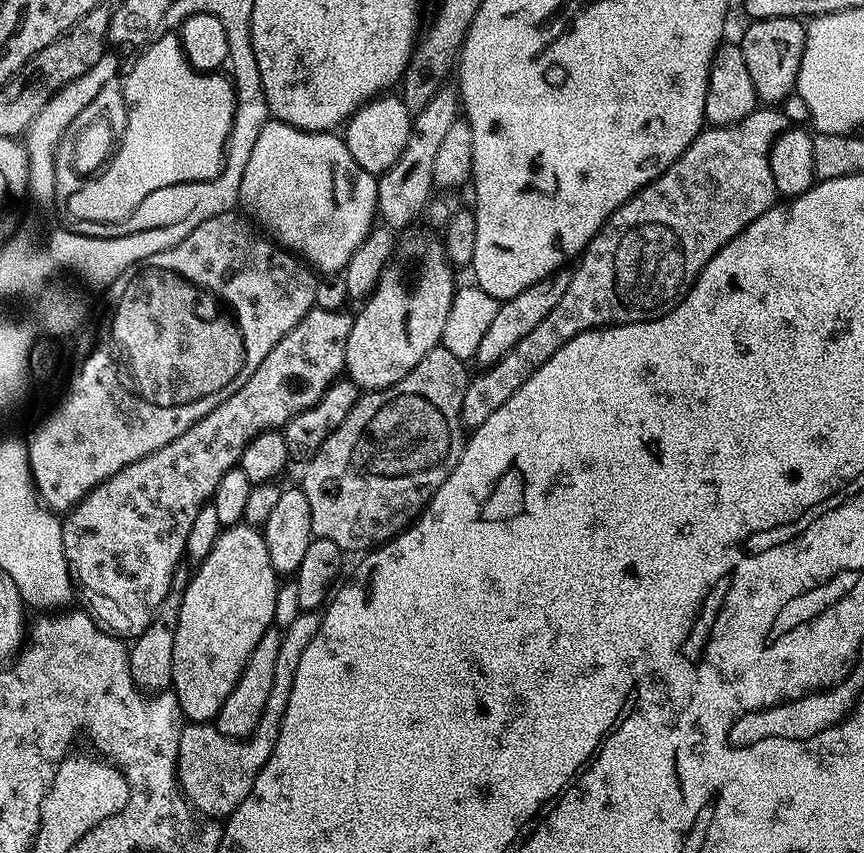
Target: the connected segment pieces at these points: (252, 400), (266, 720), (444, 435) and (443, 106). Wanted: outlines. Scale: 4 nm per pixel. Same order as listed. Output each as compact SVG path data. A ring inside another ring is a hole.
M311 308L306 318L302 318L302 322L262 358L262 366L254 370L252 377L233 396L214 406L206 418L196 422L186 434L174 438L174 442L162 446L162 450L156 450L102 482L63 517L62 542L68 573L75 587L84 591L83 607L102 631L131 642L150 626L154 614L169 599L168 591L172 588L176 567L187 553L187 539L194 518L204 504L211 501L222 476L239 465L244 447L260 432L283 429L294 414L314 406L328 387L341 379L353 319L353 313L348 310Z
M304 610L283 633L270 702L266 702L266 710L247 740L232 740L229 736L222 735L212 722L185 723L178 742L176 779L179 780L180 791L188 799L189 805L201 817L227 818L234 810L238 810L238 806L242 806L242 802L250 794L254 778L258 778L262 766L266 766L270 754L274 754L282 718L286 714L286 702L290 702L290 690L294 686L298 661L302 658L306 646L310 646L314 634L318 634L318 626L322 626L321 613L316 610Z
M438 346L434 350L430 350L430 354L426 354L426 358L422 358L422 362L418 362L418 366L414 366L414 370L410 370L410 374L406 374L406 378L402 378L396 384L391 384L388 388L382 388L378 392L361 394L358 402L354 402L354 410L350 410L350 414L346 414L342 426L338 426L338 430L334 430L330 434L330 438L326 438L326 442L322 442L318 454L314 454L314 458L303 465L302 489L306 494L307 501L310 502L310 526L313 537L330 538L330 542L335 542L346 554L352 554L352 552L364 554L393 540L424 511L425 506L434 498L438 486L442 486L442 482L446 482L446 478L450 478L450 474L454 474L454 466L458 466L464 453L466 429L460 415L462 414L462 398L466 394L470 379L470 372L464 368L467 368L465 361L450 354L450 351L443 346Z
M443 86L427 102L422 110L413 115L410 138L406 138L406 150L390 166L390 170L381 172L376 181L376 210L379 219L393 230L408 228L424 215L424 207L434 196L434 162L442 137L454 126L461 115L462 105L459 91L455 87Z

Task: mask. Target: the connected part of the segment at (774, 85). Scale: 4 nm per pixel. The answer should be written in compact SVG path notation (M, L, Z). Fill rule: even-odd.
M779 16L754 20L747 25L744 37L738 40L742 50L742 58L746 58L746 70L750 70L750 78L754 82L756 99L764 106L780 106L789 95L795 93L798 82L799 67L802 65L803 48L806 46L807 34L805 25L795 16Z

